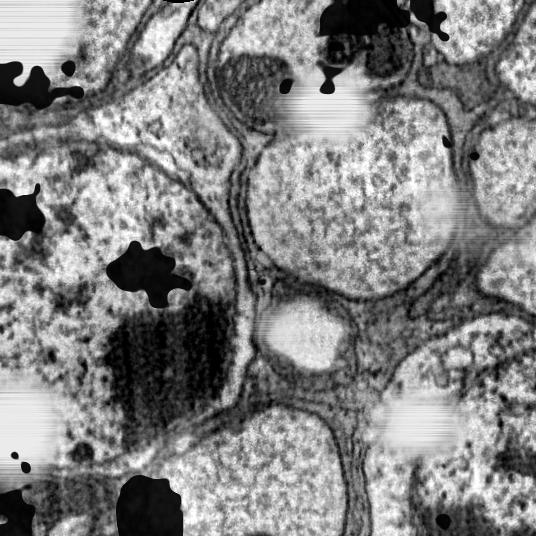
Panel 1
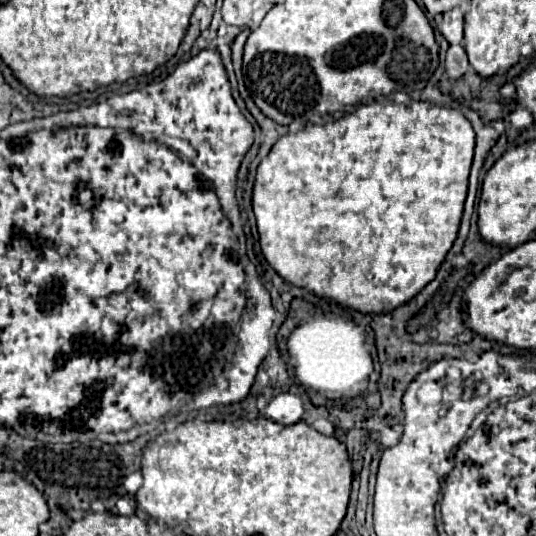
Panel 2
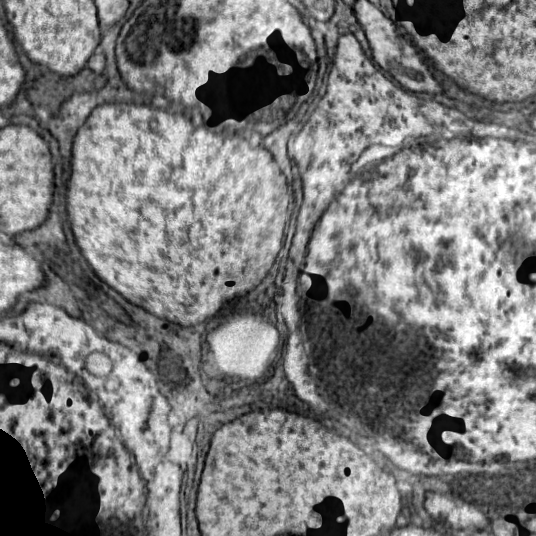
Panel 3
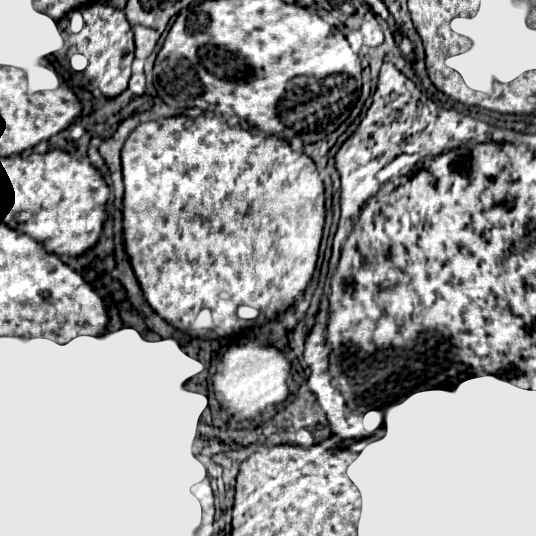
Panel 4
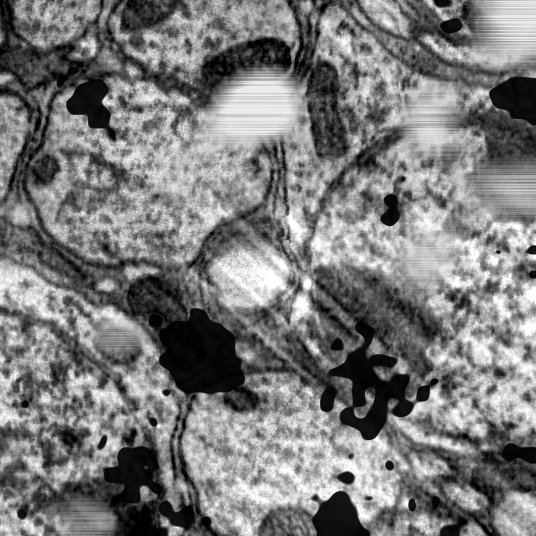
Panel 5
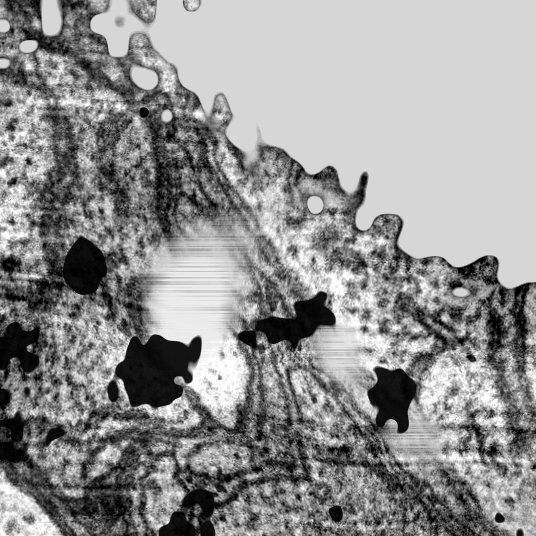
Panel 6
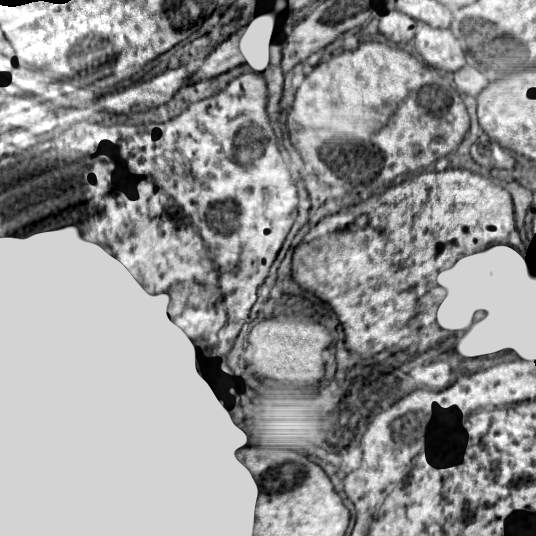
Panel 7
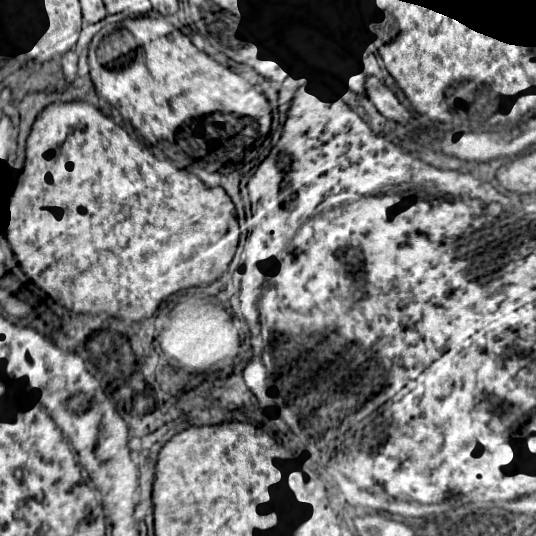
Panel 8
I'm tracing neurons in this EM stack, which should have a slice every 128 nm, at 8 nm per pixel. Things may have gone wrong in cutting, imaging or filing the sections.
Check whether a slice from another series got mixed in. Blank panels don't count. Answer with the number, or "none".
6

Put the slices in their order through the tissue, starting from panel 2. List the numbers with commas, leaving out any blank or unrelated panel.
2, 4, 1, 3, 8, 5, 7

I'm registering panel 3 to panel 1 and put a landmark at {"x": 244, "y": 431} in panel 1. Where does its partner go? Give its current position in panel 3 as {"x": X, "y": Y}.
{"x": 301, "y": 434}

